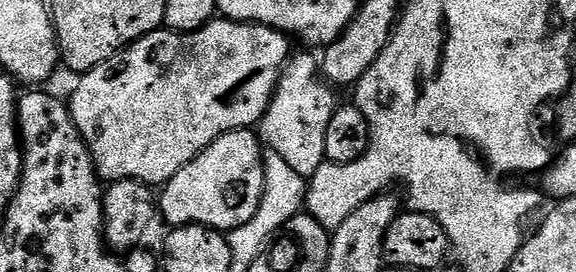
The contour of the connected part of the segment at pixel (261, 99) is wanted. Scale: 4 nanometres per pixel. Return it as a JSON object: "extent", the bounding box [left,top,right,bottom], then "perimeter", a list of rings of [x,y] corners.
{"extent":[68,18,292,186],"perimeter":[[[215,18],[195,32],[172,32],[169,30],[150,32],[136,43],[117,52],[112,58],[108,58],[100,66],[93,68],[91,72],[81,73],[79,80],[82,81],[75,86],[74,97],[69,97],[68,107],[76,122],[76,130],[80,130],[88,150],[92,154],[94,169],[98,171],[99,177],[106,182],[139,180],[142,184],[164,186],[184,166],[188,166],[188,162],[192,162],[192,158],[196,158],[209,144],[216,142],[216,138],[241,128],[253,129],[268,110],[283,68],[292,56],[289,43],[291,44],[291,41],[285,32],[278,32],[263,24],[241,24],[238,20]]]}

